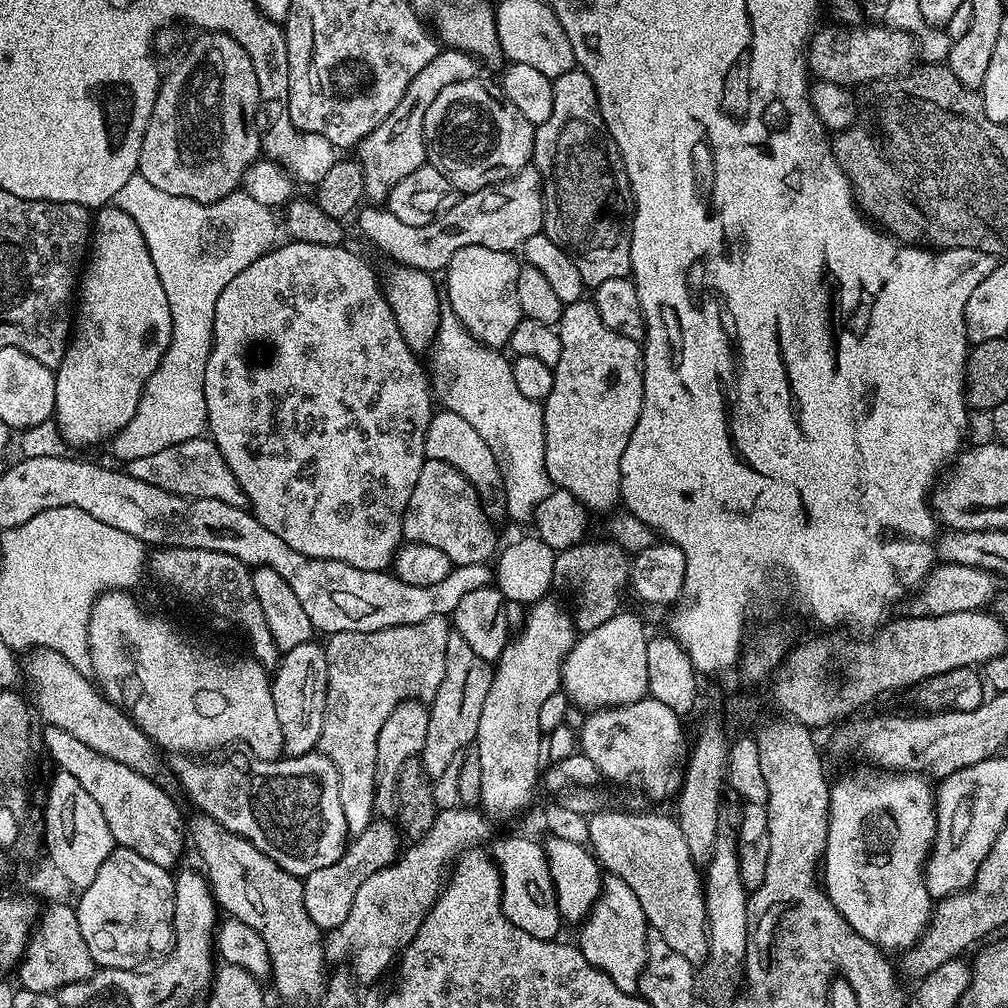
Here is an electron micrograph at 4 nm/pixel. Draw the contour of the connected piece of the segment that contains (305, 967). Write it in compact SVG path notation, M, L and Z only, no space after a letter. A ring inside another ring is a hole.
M203 814L193 815L193 820L190 819L186 824L186 832L190 837L190 844L196 847L196 852L200 855L200 860L204 865L202 865L202 871L205 876L208 877L208 885L212 887L212 895L216 898L216 903L221 909L224 908L228 911L227 915L234 920L241 920L246 922L246 926L250 926L250 930L254 930L262 938L262 942L266 942L266 950L270 954L270 962L272 963L272 974L270 977L270 983L276 987L276 992L284 1000L289 1000L292 1004L304 1004L307 1000L312 1000L312 1002L319 1001L323 991L324 985L326 983L326 971L324 972L324 967L326 967L326 961L324 959L324 942L322 939L322 929L315 925L311 921L310 915L306 912L306 906L303 905L303 886L301 877L290 874L286 870L282 870L282 866L278 866L278 862L274 862L270 858L266 858L266 854L262 854L262 850L258 850L258 846L254 846L246 838L241 836L235 836L230 830L226 830L218 822L214 822L214 818Z

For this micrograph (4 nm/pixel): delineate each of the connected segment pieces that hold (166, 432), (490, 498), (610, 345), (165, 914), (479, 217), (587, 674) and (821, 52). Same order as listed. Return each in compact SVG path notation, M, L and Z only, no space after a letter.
M138 174L118 190L114 204L130 214L138 230L142 230L150 262L158 270L158 282L166 290L172 319L168 349L144 384L134 418L110 441L113 454L127 462L205 435L208 415L204 375L212 349L214 306L218 306L218 294L228 283L277 243L278 216L243 190L231 192L218 202L203 204L178 194L166 194L166 190L158 190L158 186Z
M447 410L433 411L432 421L426 430L425 460L437 460L454 466L472 483L472 489L480 497L484 505L484 513L493 522L502 521L507 517L506 490L504 478L497 453L485 442L482 434L462 418L462 414L454 414Z
M588 298L564 306L558 331L562 342L562 358L558 358L558 366L552 369L554 386L542 402L546 474L556 488L564 488L574 494L589 513L608 514L621 503L622 454L626 454L630 434L634 434L634 426L638 426L638 418L642 414L644 354L637 341L607 328L595 304Z
M113 848L94 882L79 896L80 901L74 904L78 926L82 926L90 958L100 968L136 970L143 960L153 959L152 952L164 954L172 947L174 876L169 869L142 858L142 854L134 854L129 848Z
M529 162L516 176L491 188L461 195L460 201L446 214L426 226L406 226L394 218L384 206L361 207L360 232L397 265L417 268L429 274L447 269L450 258L466 246L486 246L486 250L515 253L523 249L526 238L534 238L545 231L544 183L536 165Z
M621 610L617 612L614 618L610 618L610 622L606 622L602 626L598 626L598 630L590 630L589 632L583 633L577 639L576 644L572 648L572 653L570 653L564 659L564 671L562 673L562 692L563 695L568 695L574 703L580 708L588 708L587 710L599 710L601 708L617 708L623 704L633 704L639 700L645 699L648 696L648 671L646 670L646 646L650 639L649 633L644 633L644 624L635 616L632 612L627 612L627 610Z
M887 26L856 28L844 33L840 28L824 28L812 33L806 44L808 71L816 80L845 86L867 86L878 80L890 80L904 75L917 63L916 41L902 30Z

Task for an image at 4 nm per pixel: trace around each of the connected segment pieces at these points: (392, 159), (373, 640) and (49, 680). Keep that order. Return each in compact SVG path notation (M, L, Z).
M445 47L434 58L430 58L430 63L422 66L418 74L414 74L414 80L410 86L406 86L406 92L394 110L390 110L385 120L358 145L360 169L364 172L364 194L369 201L387 201L390 190L398 181L406 178L406 174L414 174L418 166L426 163L424 115L426 110L430 110L430 102L442 94L447 84L477 79L480 71L481 65L470 54L461 48Z
M435 616L410 626L394 626L373 632L334 632L327 637L324 644L328 679L326 714L318 748L338 770L338 798L342 798L342 814L346 814L346 826L353 837L360 835L374 819L378 730L382 730L382 722L390 718L399 704L431 702L438 694L438 686L442 686L442 678L446 678L446 638L449 631L449 617Z
M34 648L27 656L28 661L23 661L22 672L26 684L28 680L32 687L31 703L39 719L41 716L45 720L45 725L74 734L74 738L78 738L78 742L86 742L90 750L106 758L114 758L114 762L122 762L122 766L130 766L130 770L138 774L159 777L161 751L142 729L136 727L127 711L104 699L99 687L85 673L70 666L62 654L49 648Z

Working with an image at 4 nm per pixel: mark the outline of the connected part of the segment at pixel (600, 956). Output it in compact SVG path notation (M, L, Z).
M608 874L600 885L600 897L594 902L579 929L578 947L598 970L602 970L624 992L635 993L640 987L640 976L648 964L648 919L634 890L622 878Z

